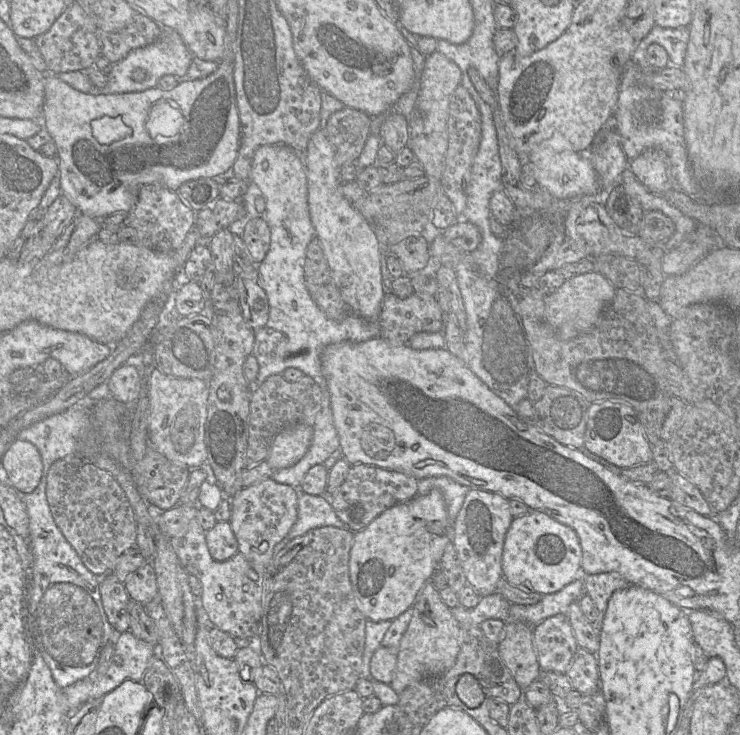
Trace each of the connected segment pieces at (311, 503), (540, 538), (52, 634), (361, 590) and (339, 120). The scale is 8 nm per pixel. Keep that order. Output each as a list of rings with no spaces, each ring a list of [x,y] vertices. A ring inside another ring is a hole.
[[[301,486],[295,488],[297,492],[297,519],[287,535],[275,545],[274,554],[278,554],[292,539],[302,536],[315,528],[335,527],[339,529],[347,526],[337,517],[327,496],[310,495],[302,491]]]
[[[530,510],[513,518],[506,533],[502,553],[503,578],[513,586],[547,595],[561,590],[575,579],[584,578],[579,538],[570,527],[547,514]]]
[[[43,476],[41,479],[39,485],[36,487],[36,489],[27,494],[22,495],[22,500],[25,504],[26,511],[29,518],[29,545],[30,545],[30,551],[32,556],[32,563],[31,563],[31,573],[27,585],[27,592],[26,592],[26,623],[27,623],[27,630],[28,630],[28,641],[34,646],[34,648],[37,649],[39,654],[42,656],[46,664],[48,665],[52,677],[57,684],[57,686],[60,689],[63,689],[67,686],[70,686],[77,681],[87,677],[92,671],[96,669],[96,667],[99,665],[99,659],[101,656],[102,649],[107,644],[113,644],[115,643],[115,637],[117,634],[120,634],[122,632],[117,632],[109,623],[106,613],[103,608],[101,595],[100,595],[100,578],[102,576],[97,576],[93,574],[88,568],[84,565],[81,558],[75,551],[75,549],[70,545],[70,543],[66,540],[60,529],[57,527],[57,525],[54,522],[54,519],[52,517],[50,507],[46,498],[46,478]]]
[[[437,489],[387,509],[363,530],[356,532],[350,550],[349,576],[357,606],[366,619],[372,622],[393,621],[412,608],[452,538],[453,523],[449,522],[443,494]]]
[[[346,106],[329,117],[325,133],[339,168],[360,156],[371,134],[372,117],[375,116]]]

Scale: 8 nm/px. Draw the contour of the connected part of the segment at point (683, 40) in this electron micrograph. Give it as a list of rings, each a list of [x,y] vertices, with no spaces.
[[[655,25],[651,31],[637,43],[636,47],[644,46],[644,44],[646,44],[646,46],[659,44],[669,55],[669,65],[683,67],[689,37],[690,30],[688,26],[663,28]]]

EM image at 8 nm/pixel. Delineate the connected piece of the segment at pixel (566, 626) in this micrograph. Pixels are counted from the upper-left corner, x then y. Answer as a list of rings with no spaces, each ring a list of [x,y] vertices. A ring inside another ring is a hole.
[[[556,614],[531,626],[541,670],[565,673],[579,647],[567,616]]]

